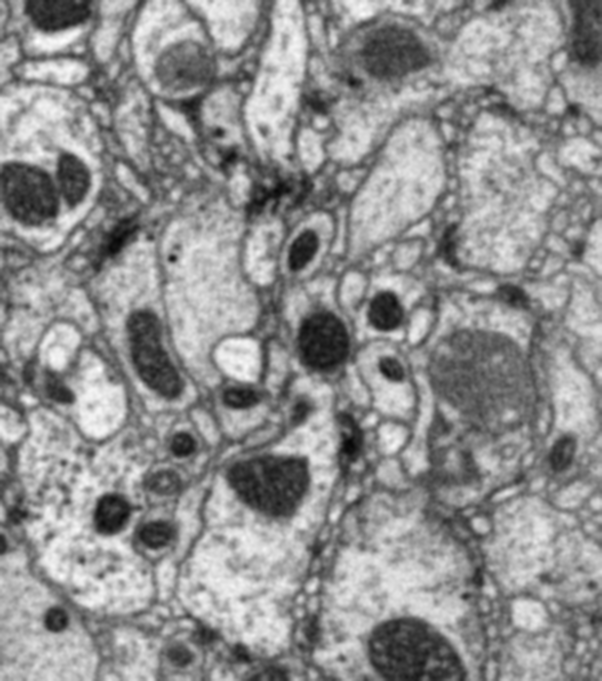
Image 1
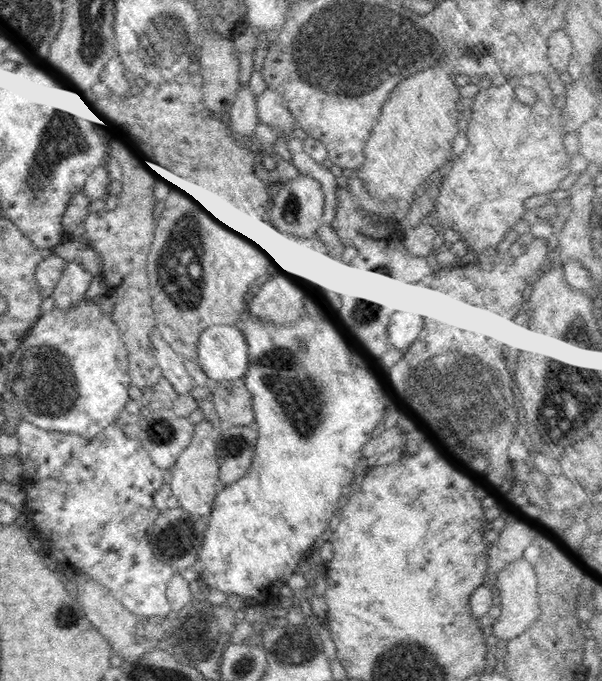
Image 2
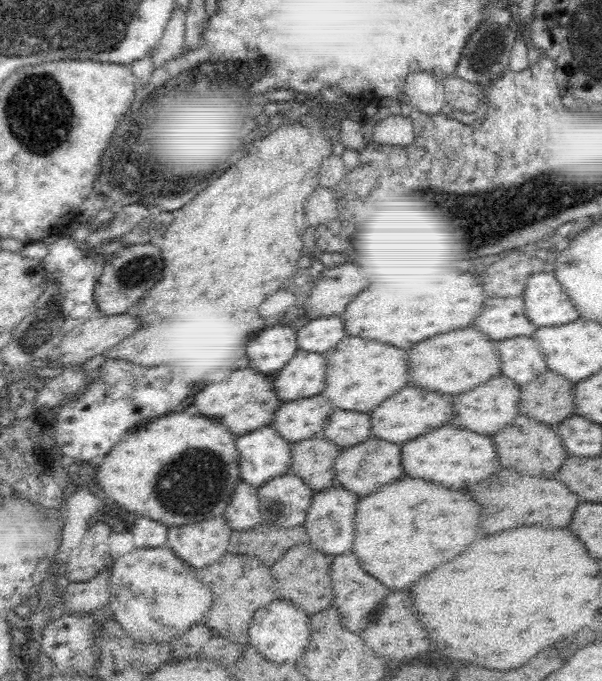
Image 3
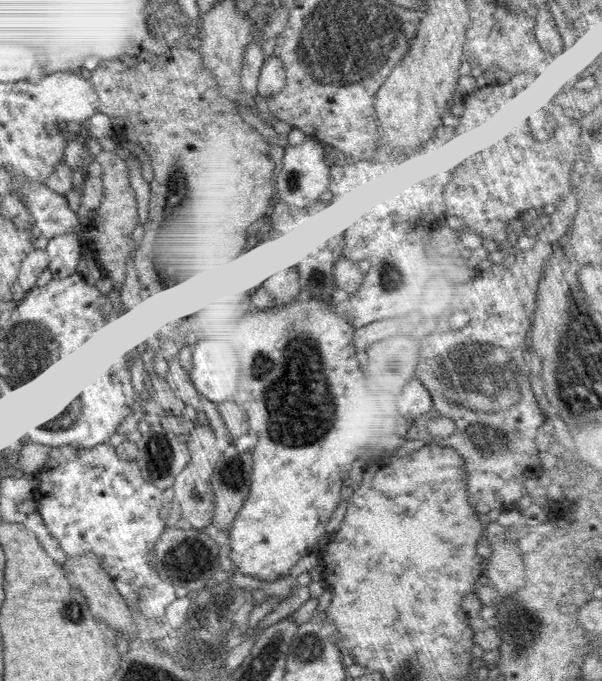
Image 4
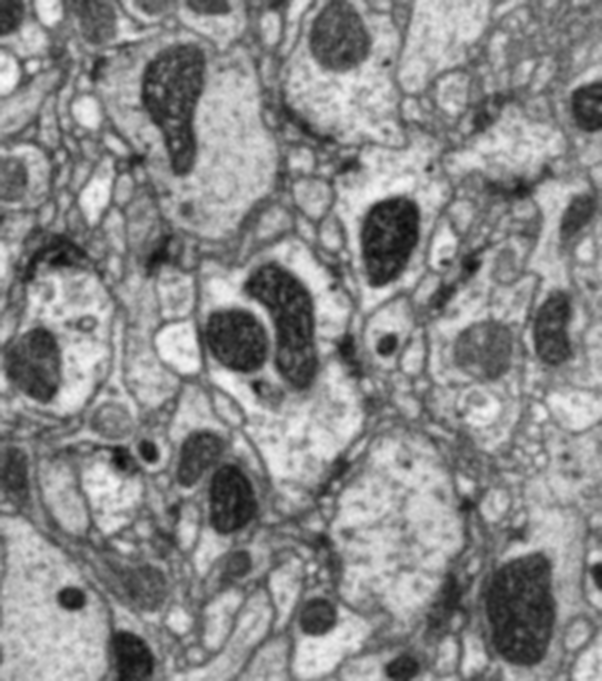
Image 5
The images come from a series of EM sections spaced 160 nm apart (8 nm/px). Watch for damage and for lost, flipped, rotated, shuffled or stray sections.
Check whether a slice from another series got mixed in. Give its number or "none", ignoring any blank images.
3

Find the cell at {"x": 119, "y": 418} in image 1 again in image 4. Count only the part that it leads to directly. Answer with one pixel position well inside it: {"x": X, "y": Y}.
{"x": 54, "y": 353}

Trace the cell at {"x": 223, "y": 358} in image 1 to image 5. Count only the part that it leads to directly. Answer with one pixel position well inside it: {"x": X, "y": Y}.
{"x": 178, "y": 345}

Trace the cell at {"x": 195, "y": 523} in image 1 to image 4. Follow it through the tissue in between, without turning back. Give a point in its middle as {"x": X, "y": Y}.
{"x": 193, "y": 489}

